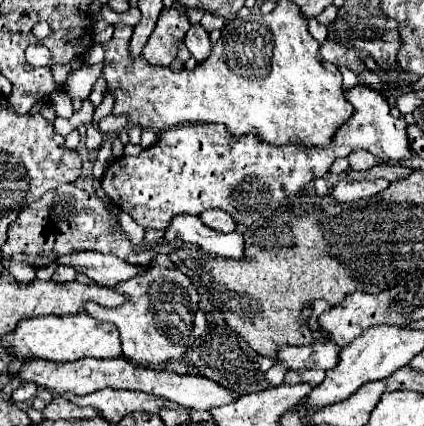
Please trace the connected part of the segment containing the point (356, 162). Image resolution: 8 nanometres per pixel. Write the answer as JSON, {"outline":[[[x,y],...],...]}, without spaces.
{"outline":[[[354,150],[348,156],[348,162],[350,162],[352,170],[366,170],[366,168],[372,168],[376,164],[376,158],[366,150]]]}

